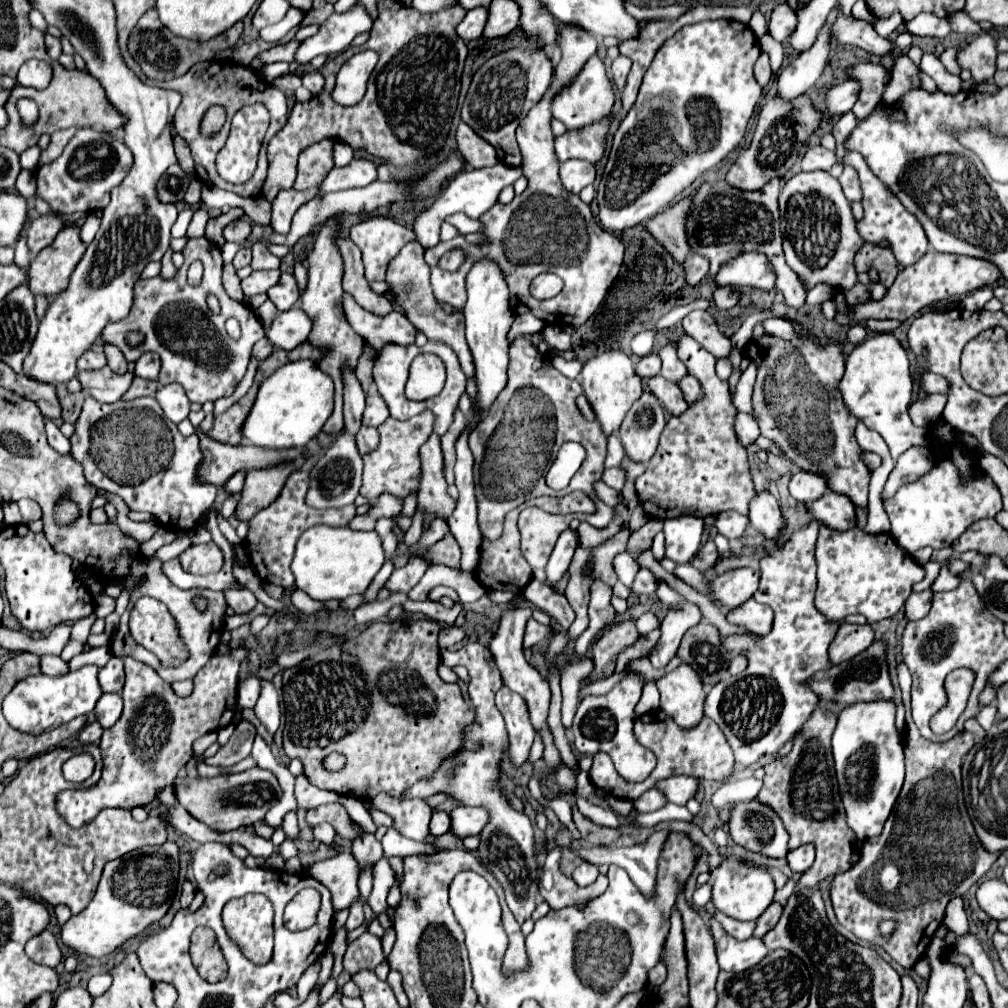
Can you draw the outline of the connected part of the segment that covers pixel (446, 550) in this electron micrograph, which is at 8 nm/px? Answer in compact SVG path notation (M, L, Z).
M446 534L442 540L438 540L436 544L428 546L420 558L426 560L428 564L444 564L444 566L460 570L458 542L452 540L452 534Z

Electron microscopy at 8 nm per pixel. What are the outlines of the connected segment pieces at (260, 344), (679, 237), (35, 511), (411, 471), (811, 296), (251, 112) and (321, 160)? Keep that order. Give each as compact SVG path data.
M262 338L262 340L258 340L258 342L252 346L252 354L250 354L250 356L256 358L256 360L266 360L266 358L272 354L272 350L274 350L274 348L268 344L268 340Z
M682 198L674 206L666 208L664 212L656 214L652 220L648 220L646 230L654 236L654 240L678 262L684 264L686 254L690 252L688 240L684 236L684 216L688 216L692 200Z
M22 498L22 500L18 500L16 502L18 506L20 506L20 514L22 514L22 518L24 518L24 524L28 524L30 520L38 520L40 518L40 506L34 502L34 500L30 500L30 498Z
M422 412L410 420L394 420L388 418L378 426L380 444L374 452L364 456L364 478L360 494L366 498L376 498L380 492L392 492L394 496L406 498L410 492L416 492L416 484L420 482L420 456L418 450L432 434L432 414Z
M827 283L817 284L812 290L807 293L806 304L807 305L821 305L828 298L833 297L835 290Z
M263 104L246 106L234 115L228 140L216 158L218 174L224 180L228 180L232 184L242 184L244 180L252 178L252 172L257 166L258 152L260 152L260 146L262 146L269 122L270 115Z
M322 140L322 142L316 142L316 144L308 146L300 154L298 178L296 178L296 184L294 184L296 190L306 190L306 188L318 186L326 178L326 174L334 166L332 150L334 150L334 142L332 140Z

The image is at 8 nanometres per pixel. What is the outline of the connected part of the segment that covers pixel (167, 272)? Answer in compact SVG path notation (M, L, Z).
M167 250L161 260L161 263L162 269L160 275L166 280L173 278L178 269L174 266L172 262L172 250Z

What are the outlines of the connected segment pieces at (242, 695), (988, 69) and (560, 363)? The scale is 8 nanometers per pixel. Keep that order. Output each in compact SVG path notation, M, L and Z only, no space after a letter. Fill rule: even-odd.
M256 676L246 678L238 686L238 708L254 708L256 700L260 698L260 680Z
M982 32L966 48L962 48L962 52L958 54L958 62L964 70L970 70L976 82L984 82L992 80L996 72L996 54L996 40L988 32Z
M550 354L550 358L552 358L552 364L556 366L556 370L560 370L560 372L568 378L576 378L583 368L583 364L580 364L578 360L566 362L564 358L558 358L558 356L554 356L554 354Z

